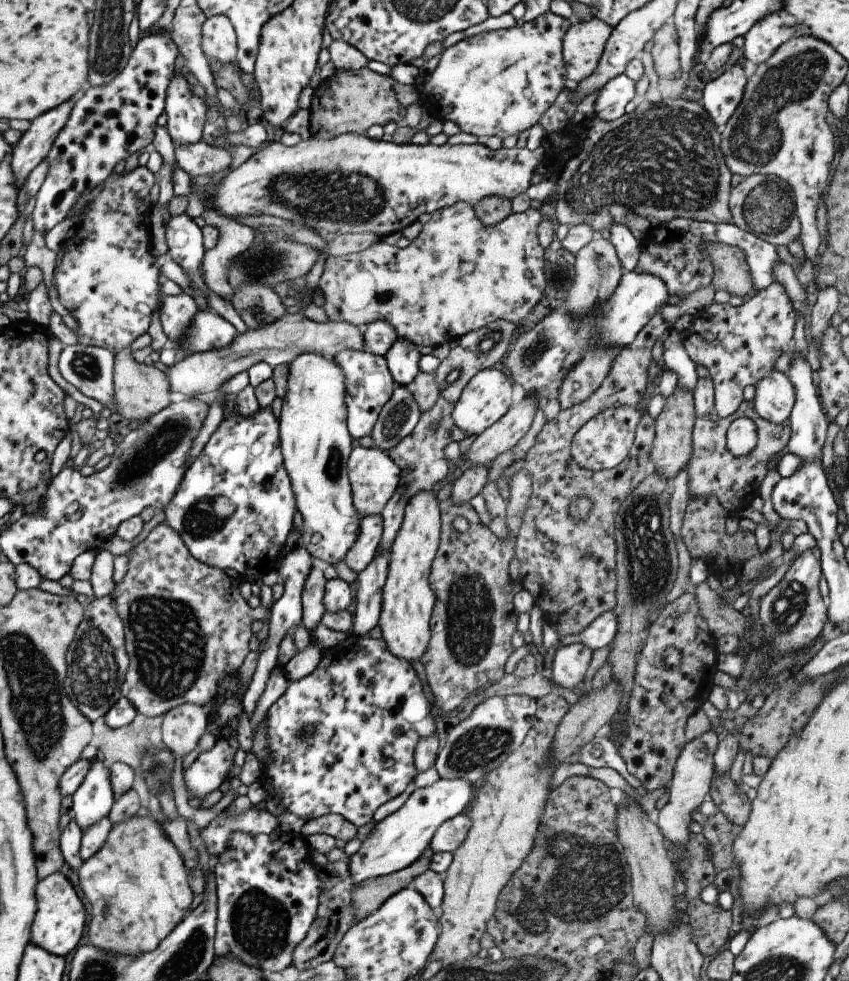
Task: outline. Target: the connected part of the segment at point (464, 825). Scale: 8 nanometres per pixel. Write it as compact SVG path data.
M459 813L434 830L433 836L429 841L429 850L433 852L449 851L452 853L459 848L469 830L469 818L466 813Z

